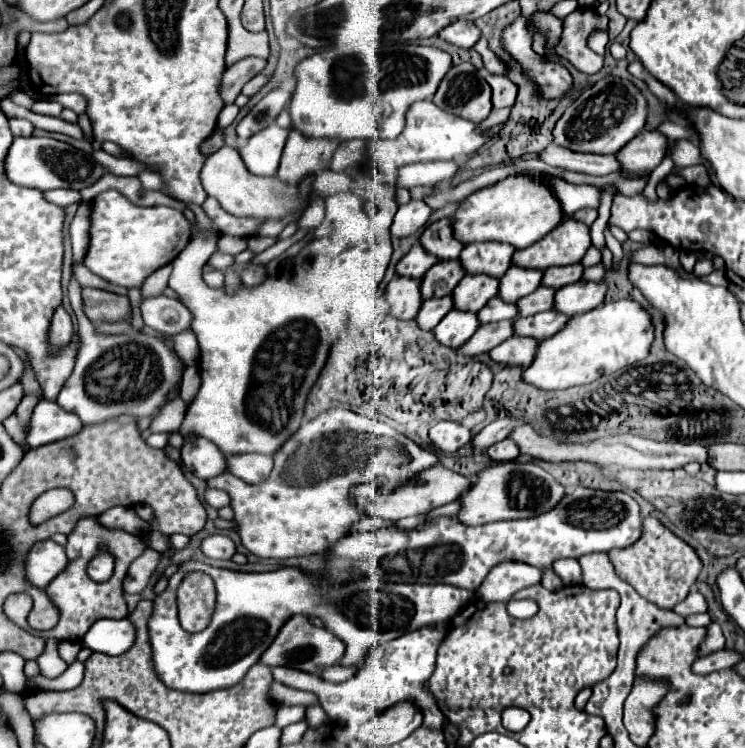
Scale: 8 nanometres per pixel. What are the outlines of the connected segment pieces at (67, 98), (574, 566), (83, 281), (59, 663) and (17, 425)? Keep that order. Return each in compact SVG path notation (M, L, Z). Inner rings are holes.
M76 93L58 94L52 96L52 100L53 101L55 100L58 103L60 103L63 106L63 108L69 108L70 110L74 110L76 114L82 114L82 112L86 112L87 102L86 100L84 100L82 108L78 108L78 106L76 106L76 104L78 104L78 100L80 100L78 96L80 96L80 94Z
M560 558L552 564L554 572L562 576L564 584L578 584L580 582L580 564L574 558Z
M72 264L72 274L74 274L76 280L80 282L80 286L94 286L94 288L104 288L104 290L108 290L108 292L126 294L126 288L122 288L122 286L114 286L114 284L106 282L104 278L92 274L84 264Z
M46 640L46 650L44 654L36 660L38 666L40 666L40 674L46 676L46 678L58 678L64 670L66 670L66 662L58 656L58 650L56 650L56 640Z
M24 396L22 402L20 402L20 406L16 408L16 412L2 422L4 428L6 428L6 432L10 434L10 438L12 438L18 446L22 446L24 450L28 450L26 434L28 434L28 422L30 422L30 418L32 418L32 410L34 410L36 402L38 402L38 400L36 400L34 396Z

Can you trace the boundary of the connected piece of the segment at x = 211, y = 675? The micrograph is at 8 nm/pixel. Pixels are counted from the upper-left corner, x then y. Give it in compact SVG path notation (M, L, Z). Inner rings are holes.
M188 560L178 566L178 570L172 574L168 580L168 588L154 598L154 610L148 618L148 636L150 636L150 646L152 646L152 662L154 662L154 672L156 676L168 686L184 692L212 692L218 688L228 688L244 674L252 664L258 662L260 654L270 646L274 636L278 634L280 626L292 616L292 614L306 614L306 616L318 616L324 620L326 628L334 632L344 644L346 644L346 654L340 660L342 666L350 666L358 660L362 660L376 644L390 642L402 634L408 634L412 630L436 624L436 622L450 622L462 606L466 606L470 600L474 600L476 594L470 590L460 590L458 586L448 586L448 584L386 584L376 576L370 576L350 588L330 588L322 586L320 578L308 578L302 574L298 568L280 568L272 572L236 572L236 570L226 570L226 568L216 568L208 566L204 562ZM200 570L212 576L216 584L216 610L212 614L210 626L206 626L198 634L188 634L182 630L178 622L178 612L176 612L176 588L184 574Z

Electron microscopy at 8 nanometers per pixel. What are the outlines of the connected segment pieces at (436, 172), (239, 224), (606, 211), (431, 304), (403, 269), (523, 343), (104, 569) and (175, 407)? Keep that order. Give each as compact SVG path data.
M422 162L398 168L396 188L410 188L410 186L432 186L440 180L448 180L456 174L456 162Z
M210 196L204 200L202 210L212 220L212 226L218 230L218 234L230 234L230 236L244 236L244 238L248 238L262 224L260 220L252 220L252 218L236 218L236 216L230 216Z
M604 204L602 214L598 216L598 222L594 222L594 224L592 224L592 228L590 228L592 246L594 246L594 248L598 248L598 250L606 248L606 242L604 242L604 228L606 228L608 218L610 218L610 206L608 206L608 204Z
M452 296L424 300L414 320L416 320L416 324L418 324L422 330L428 330L428 332L430 332L450 310L452 310Z
M414 246L398 264L396 264L396 274L398 276L406 276L406 278L422 278L424 272L436 264L438 260L428 254L422 246Z
M512 336L506 342L502 342L500 346L490 350L490 358L496 364L506 364L506 366L528 366L534 358L538 340L532 338L520 338L520 336Z
M100 546L100 554L96 554L96 558L92 558L92 562L90 562L90 578L94 582L106 582L110 578L112 570L114 570L112 554L108 554L108 550L104 550L104 546Z
M177 397L168 402L162 412L154 418L149 426L151 433L178 432L186 416L188 406Z

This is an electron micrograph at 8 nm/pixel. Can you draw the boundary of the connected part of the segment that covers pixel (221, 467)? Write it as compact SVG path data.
M184 438L180 454L184 468L202 480L226 470L224 454L220 454L220 450L206 438Z

